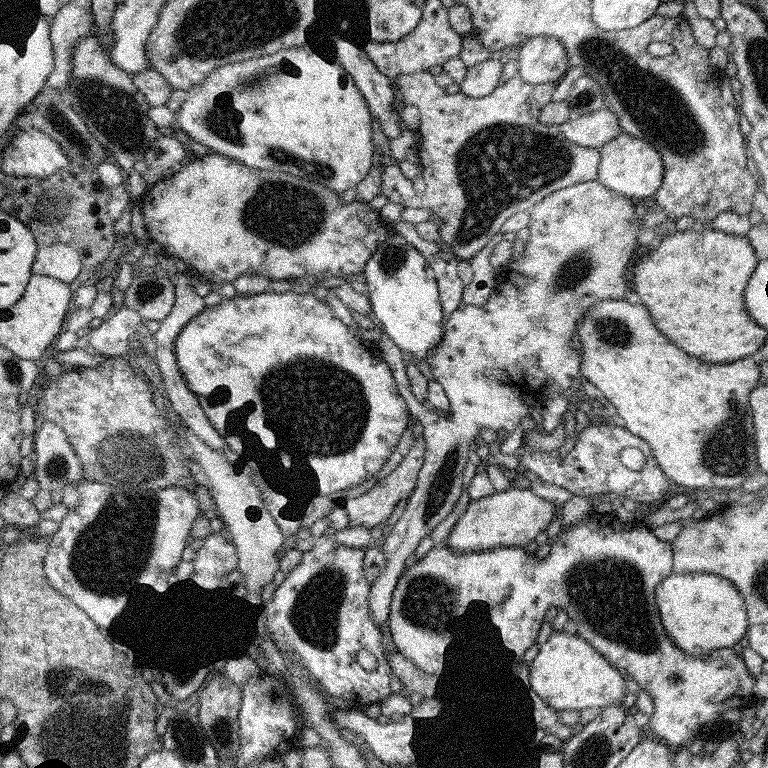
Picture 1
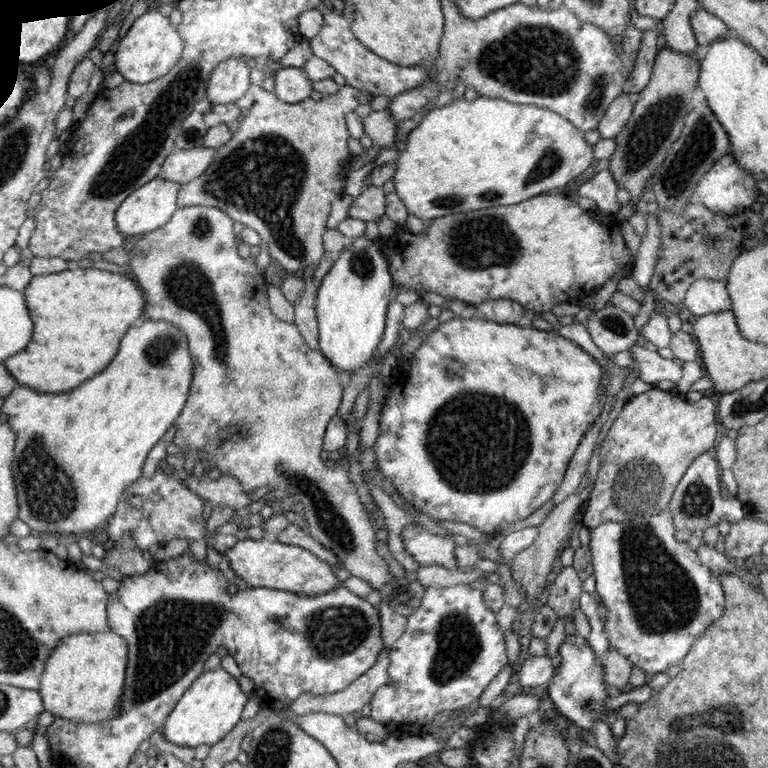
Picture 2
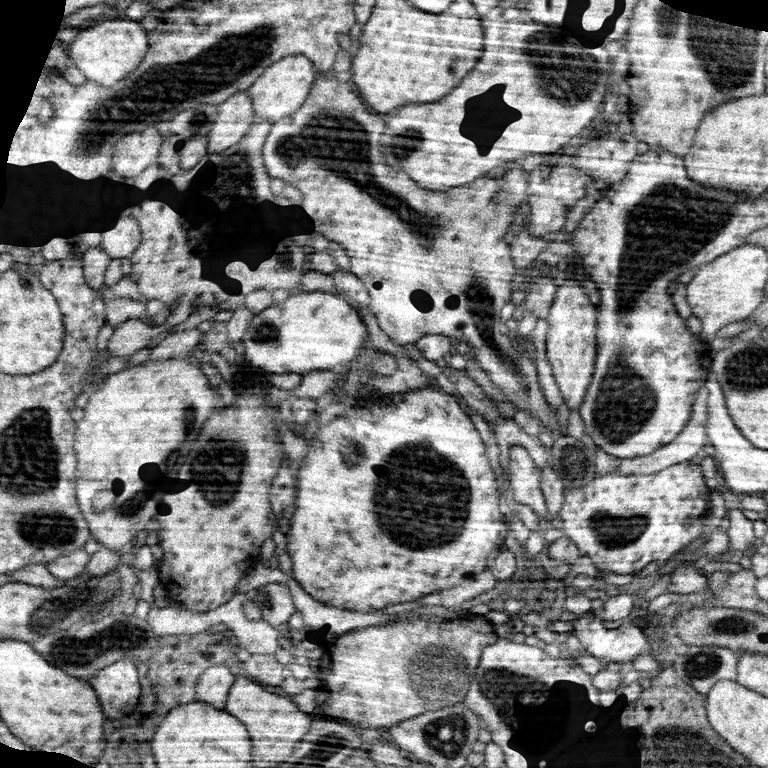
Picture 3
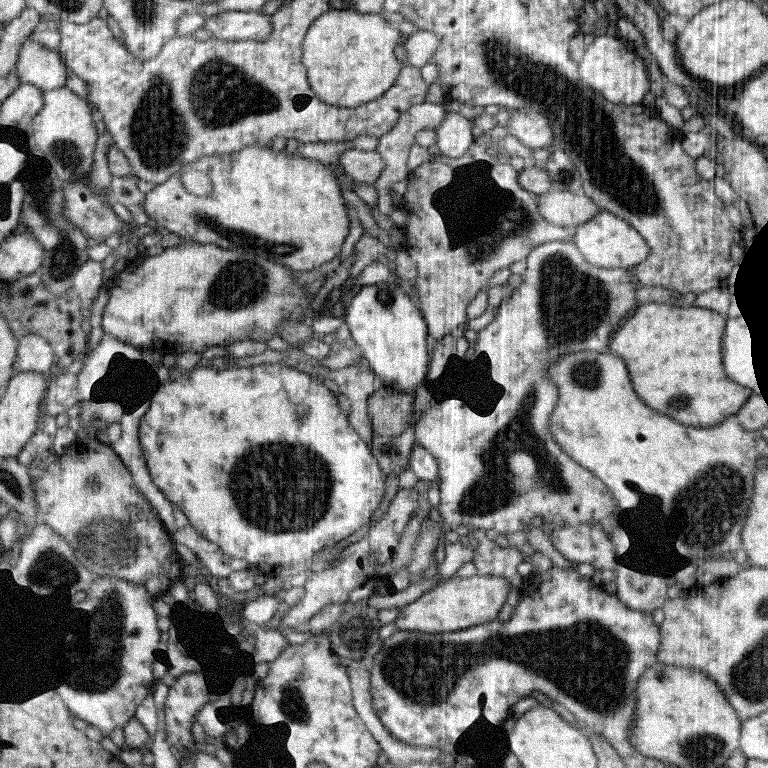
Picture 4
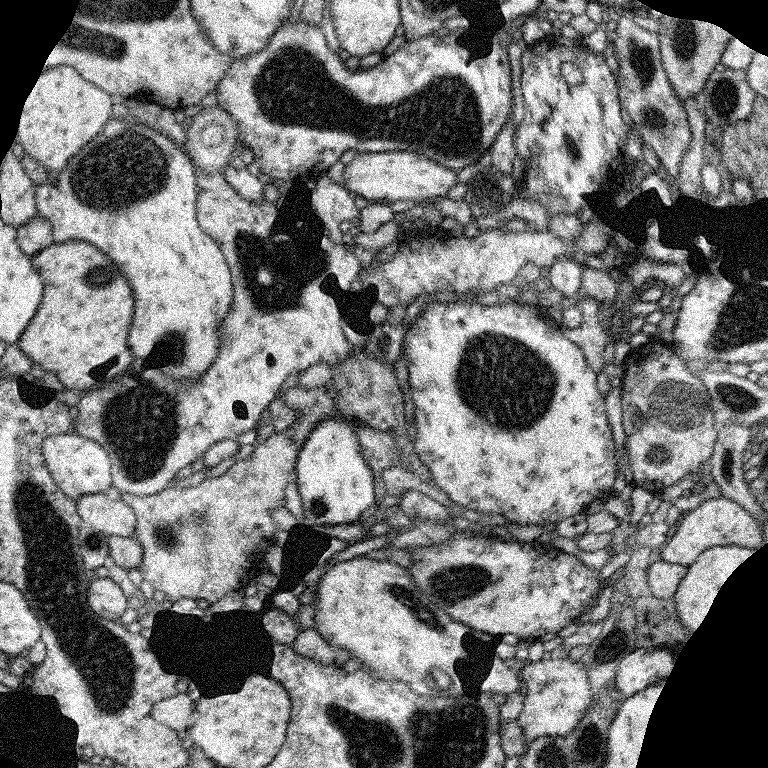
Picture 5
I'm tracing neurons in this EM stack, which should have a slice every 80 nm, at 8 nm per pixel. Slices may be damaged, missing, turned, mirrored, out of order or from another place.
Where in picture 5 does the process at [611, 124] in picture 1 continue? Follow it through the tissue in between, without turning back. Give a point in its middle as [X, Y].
[110, 514]

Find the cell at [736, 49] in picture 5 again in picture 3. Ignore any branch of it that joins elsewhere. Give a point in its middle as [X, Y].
[762, 673]

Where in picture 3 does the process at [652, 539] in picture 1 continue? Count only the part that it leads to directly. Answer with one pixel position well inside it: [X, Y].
[640, 234]

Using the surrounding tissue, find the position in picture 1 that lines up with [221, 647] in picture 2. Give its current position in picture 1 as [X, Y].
[553, 613]

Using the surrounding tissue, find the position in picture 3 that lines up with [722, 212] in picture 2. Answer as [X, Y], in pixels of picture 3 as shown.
[132, 685]

